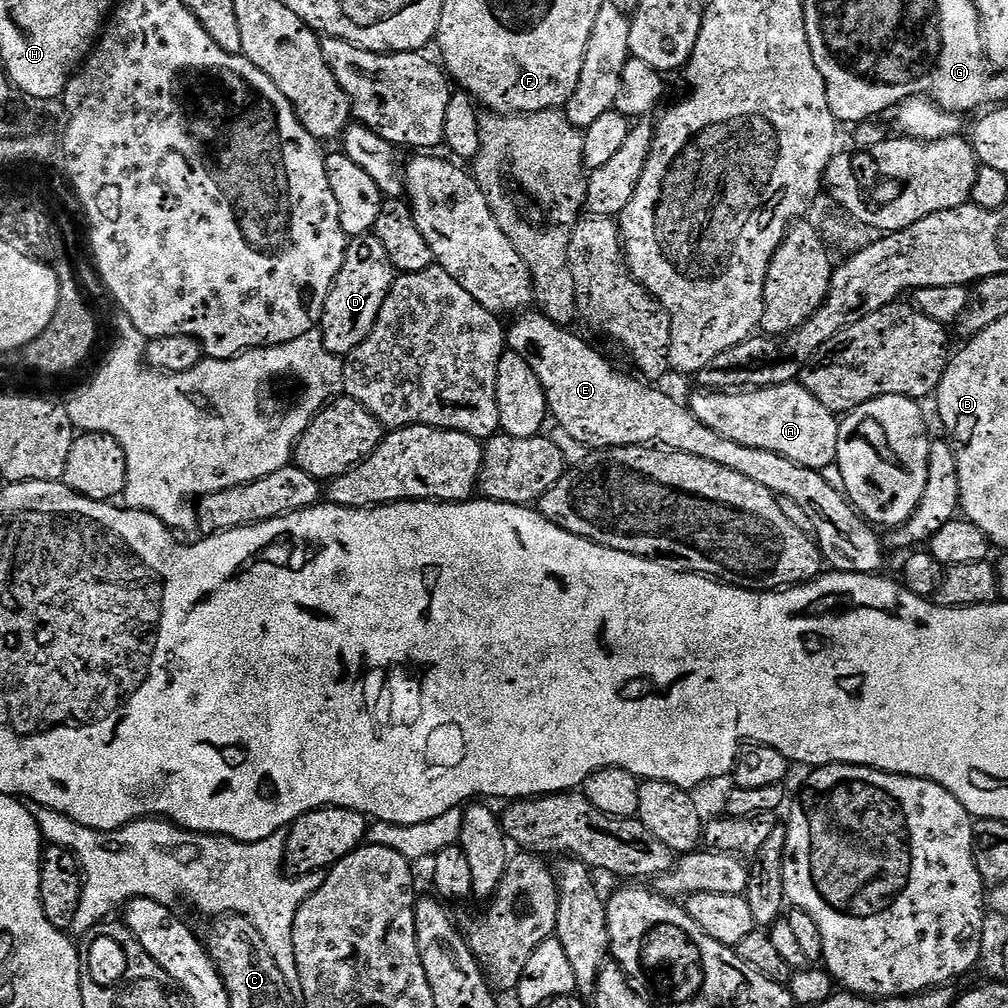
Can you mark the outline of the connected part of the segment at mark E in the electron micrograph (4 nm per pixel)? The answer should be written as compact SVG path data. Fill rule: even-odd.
M525 310L519 313L519 315L517 315L513 320L516 321L514 321L512 325L509 323L506 328L507 347L511 349L511 351L517 352L517 354L522 358L526 358L526 362L530 366L530 370L534 370L534 374L538 374L538 382L542 382L542 390L548 399L548 410L551 419L561 428L565 429L571 437L576 438L578 442L588 445L589 449L592 450L599 450L602 448L635 448L637 446L652 446L657 444L673 452L685 452L686 454L694 454L694 458L706 458L710 462L718 462L718 466L726 466L726 470L734 470L738 474L746 474L746 478L750 478L750 482L758 482L758 486L766 486L766 490L773 492L777 498L786 498L796 502L800 509L803 509L805 514L810 517L810 522L814 525L814 530L816 531L814 539L816 543L820 545L820 551L829 569L837 572L866 572L869 574L876 574L885 567L885 545L882 543L882 540L882 545L880 545L880 540L876 537L877 529L873 527L873 525L869 524L868 521L852 507L851 500L848 499L847 495L845 495L845 493L841 491L835 483L832 485L831 482L824 477L827 475L825 475L823 471L815 468L807 468L798 462L790 462L790 458L782 458L782 454L774 454L770 450L754 450L754 446L742 446L742 442L730 442L730 438L722 438L722 434L718 434L718 430L710 430L710 426L702 426L702 422L698 422L698 418L694 418L691 407L684 405L683 408L683 406L680 405L674 397L667 396L664 392L659 392L659 390L656 389L659 387L649 386L643 379L635 378L636 380L631 380L630 377L623 376L620 372L615 372L615 370L612 369L611 362L608 361L602 353L595 352L595 350L592 349L582 337L575 336L574 333L568 332L572 330L569 330L565 327L565 325L555 324L553 320L546 318L544 313L539 310Z

